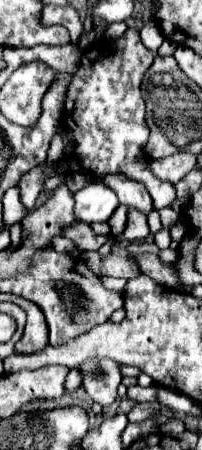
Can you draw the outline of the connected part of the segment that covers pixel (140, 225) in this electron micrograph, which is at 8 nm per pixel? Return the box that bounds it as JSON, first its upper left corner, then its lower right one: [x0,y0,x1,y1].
[121,210,149,242]

